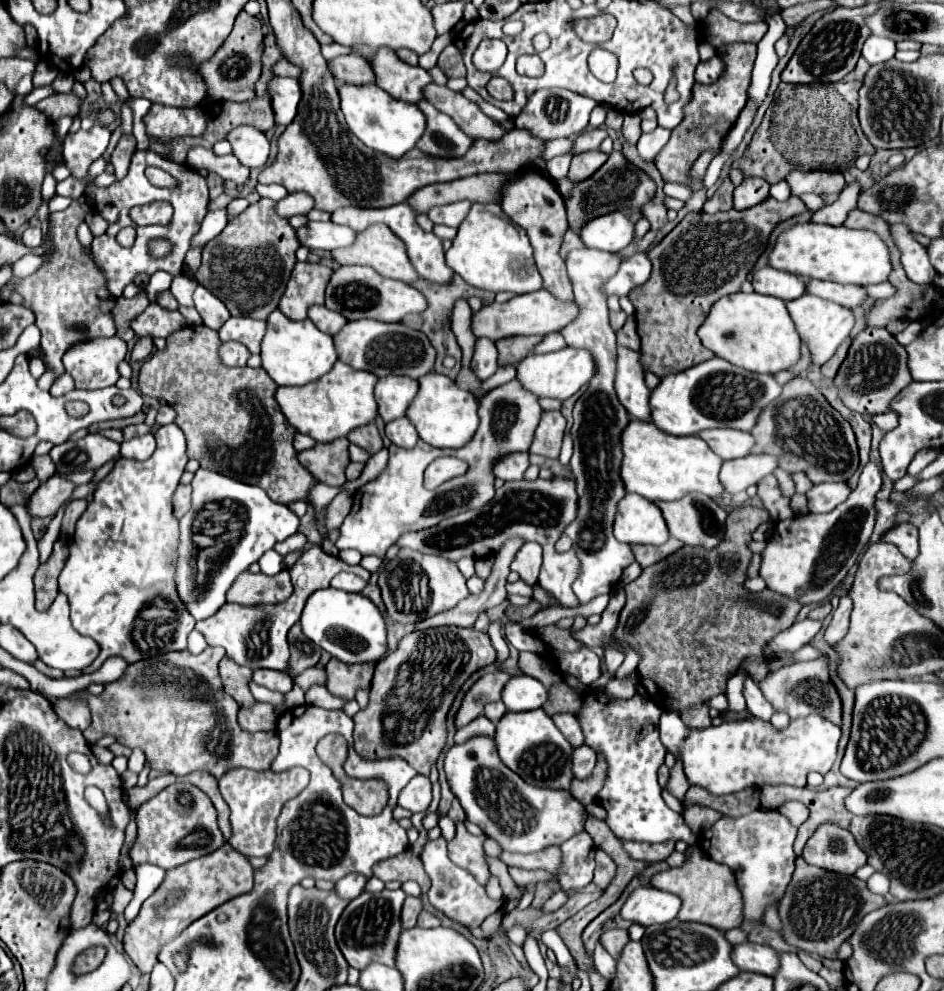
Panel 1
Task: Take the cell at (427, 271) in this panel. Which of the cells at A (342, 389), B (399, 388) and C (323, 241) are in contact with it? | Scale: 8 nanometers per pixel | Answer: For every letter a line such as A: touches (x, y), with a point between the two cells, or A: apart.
A: apart
B: apart
C: touches (343, 225)

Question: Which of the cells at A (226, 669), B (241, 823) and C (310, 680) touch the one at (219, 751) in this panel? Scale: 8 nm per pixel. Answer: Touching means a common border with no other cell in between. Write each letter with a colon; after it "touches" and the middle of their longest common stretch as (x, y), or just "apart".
A: touches (223, 684)
B: touches (243, 767)
C: apart

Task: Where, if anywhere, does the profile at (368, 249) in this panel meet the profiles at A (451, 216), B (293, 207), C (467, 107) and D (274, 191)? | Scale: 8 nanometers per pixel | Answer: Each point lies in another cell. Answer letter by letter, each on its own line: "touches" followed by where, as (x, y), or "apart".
A: apart
B: apart
C: apart
D: apart

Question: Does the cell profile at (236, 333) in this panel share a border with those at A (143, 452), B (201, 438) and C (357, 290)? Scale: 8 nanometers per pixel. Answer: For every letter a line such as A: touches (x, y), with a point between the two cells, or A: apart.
A: apart
B: touches (219, 337)
C: apart

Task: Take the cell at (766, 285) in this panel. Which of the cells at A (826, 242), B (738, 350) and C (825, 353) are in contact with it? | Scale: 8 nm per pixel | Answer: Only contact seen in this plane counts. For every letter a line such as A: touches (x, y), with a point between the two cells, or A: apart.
A: touches (785, 271)
B: touches (770, 295)
C: touches (795, 298)

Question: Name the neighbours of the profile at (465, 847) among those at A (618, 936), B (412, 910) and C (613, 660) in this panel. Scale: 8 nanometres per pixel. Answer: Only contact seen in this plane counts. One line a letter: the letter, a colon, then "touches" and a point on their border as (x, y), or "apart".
A: apart
B: apart
C: apart

